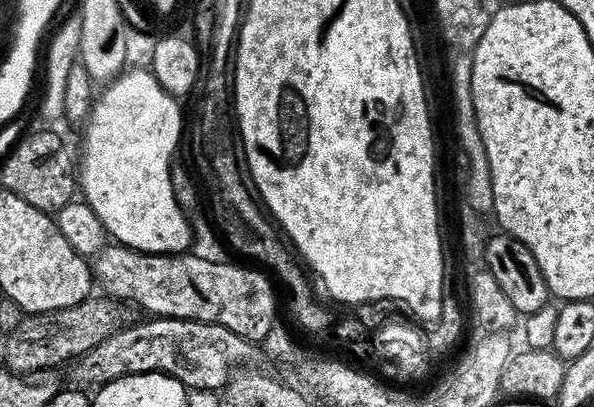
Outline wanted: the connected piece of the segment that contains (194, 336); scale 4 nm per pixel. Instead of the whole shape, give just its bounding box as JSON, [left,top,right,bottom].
[68,319,248,391]

